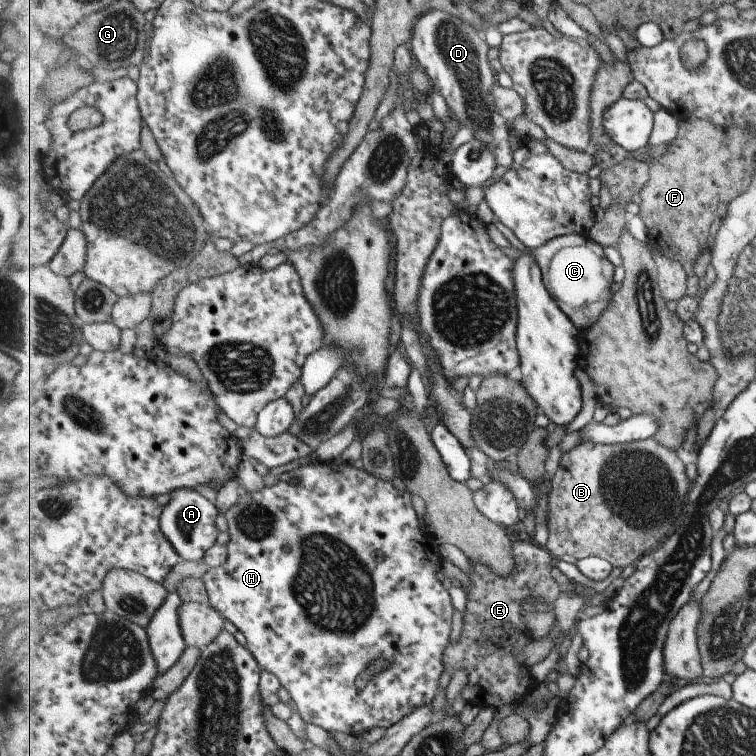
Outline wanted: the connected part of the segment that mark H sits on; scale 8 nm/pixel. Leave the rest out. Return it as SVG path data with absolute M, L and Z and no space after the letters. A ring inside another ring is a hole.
M312 458L309 463L281 474L278 483L272 487L265 487L259 492L242 493L224 517L228 523L228 560L223 566L210 567L203 578L209 594L209 604L245 636L246 647L258 659L263 669L278 677L305 722L325 730L345 732L358 737L373 728L391 728L421 706L431 706L433 698L437 696L443 670L446 670L443 660L446 657L446 648L450 645L453 602L447 590L447 582L437 578L437 572L442 570L443 562L439 553L440 543L417 516L409 491L395 488L391 482L385 482L369 474L367 470L357 469L349 463L319 462ZM293 478L297 479L296 486L289 484ZM377 660L385 660L391 666L375 674L367 688L359 687L358 679L367 670L367 666Z

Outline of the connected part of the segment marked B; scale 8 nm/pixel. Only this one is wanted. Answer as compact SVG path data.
M649 437L643 441L636 441L630 444L613 445L609 444L595 444L595 442L581 442L571 450L567 451L561 456L559 460L558 470L552 478L551 491L548 498L548 540L544 544L545 548L556 558L561 559L565 556L573 556L580 561L581 559L596 556L611 562L616 567L625 567L629 564L635 565L635 560L639 556L644 556L645 552L653 551L657 547L657 542L665 536L673 536L677 530L677 520L683 514L683 506L687 506L689 502L690 492L693 486L693 481L687 478L685 472L684 460L681 460L681 452L676 449L667 448L660 442L657 442L655 437Z

